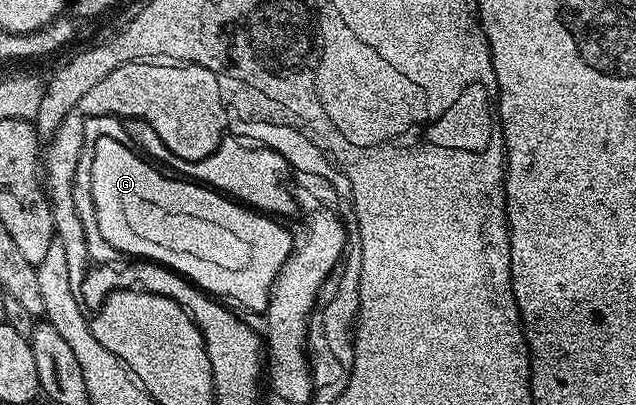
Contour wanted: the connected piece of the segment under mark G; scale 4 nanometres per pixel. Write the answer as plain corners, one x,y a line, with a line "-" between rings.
87,139
87,141
85,141
85,151
87,151
87,149
95,149
95,151
97,151
97,161
91,159
91,207
93,207
93,219
95,219
95,227
97,227
97,233
101,235
101,239
103,239
115,253
119,253
119,257
121,257
121,261
123,261
123,265
115,269
117,273
119,273
121,269
127,269
127,267
149,265
149,267
158,267
159,270
162,271
168,269
169,273
176,274
189,288
200,291
203,294
203,298
210,298
212,302
217,305
235,309
238,308
238,303
244,303
247,307
253,306
254,303
257,305
266,304
267,298
263,296
263,291
267,291
267,283
271,283
271,275
275,275
275,267
279,267
279,263
283,263
283,255
287,255
287,235
283,235
283,231
279,231
279,227
275,227
275,223
267,223
267,219
255,219
255,215
247,215
247,211
235,211
235,207
231,207
231,203
223,203
223,199
215,199
215,195
211,195
208,191
199,191
199,187
191,187
191,183
183,183
183,179
179,179
179,175
175,175
175,167
165,165
163,169
157,169
157,167
153,167
151,159
141,157
141,155
137,155
137,153
127,153
127,151
131,151
131,149
127,149
125,145
117,145
117,143
113,143
113,141
109,141
109,139

